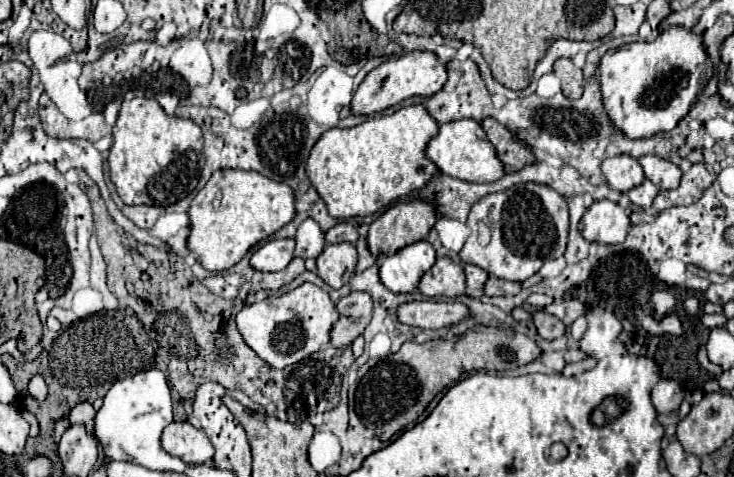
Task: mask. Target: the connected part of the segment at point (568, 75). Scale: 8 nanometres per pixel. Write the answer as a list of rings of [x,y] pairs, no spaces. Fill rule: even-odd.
[[[559,58],[555,62],[553,72],[561,80],[561,90],[567,98],[577,100],[583,94],[583,72],[569,60],[569,58]]]

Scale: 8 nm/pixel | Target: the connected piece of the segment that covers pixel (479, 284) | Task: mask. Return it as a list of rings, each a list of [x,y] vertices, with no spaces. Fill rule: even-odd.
[[[465,264],[465,274],[467,274],[467,286],[471,290],[477,290],[477,288],[483,288],[489,274],[485,270],[481,270],[479,266],[473,266],[473,264]]]

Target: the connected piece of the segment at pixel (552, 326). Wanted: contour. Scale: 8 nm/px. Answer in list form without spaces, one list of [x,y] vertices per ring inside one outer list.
[[[543,310],[533,312],[533,320],[535,320],[535,326],[539,330],[539,336],[545,338],[545,340],[561,338],[567,332],[567,326],[559,318],[555,318],[555,316],[551,316],[551,314],[543,312]]]

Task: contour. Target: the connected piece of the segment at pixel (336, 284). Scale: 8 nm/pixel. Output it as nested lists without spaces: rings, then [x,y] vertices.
[[[327,244],[321,256],[317,258],[317,276],[331,288],[341,288],[349,282],[355,272],[357,250],[355,244]]]

